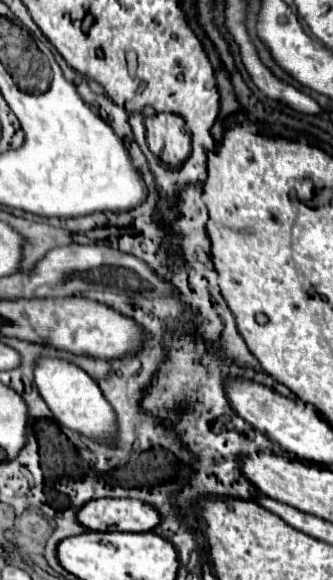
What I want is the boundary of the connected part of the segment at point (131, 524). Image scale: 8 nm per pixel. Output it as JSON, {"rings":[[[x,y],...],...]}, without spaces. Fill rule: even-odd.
{"rings":[[[97,499],[77,513],[91,531],[153,531],[161,523],[157,507],[137,499]]]}

